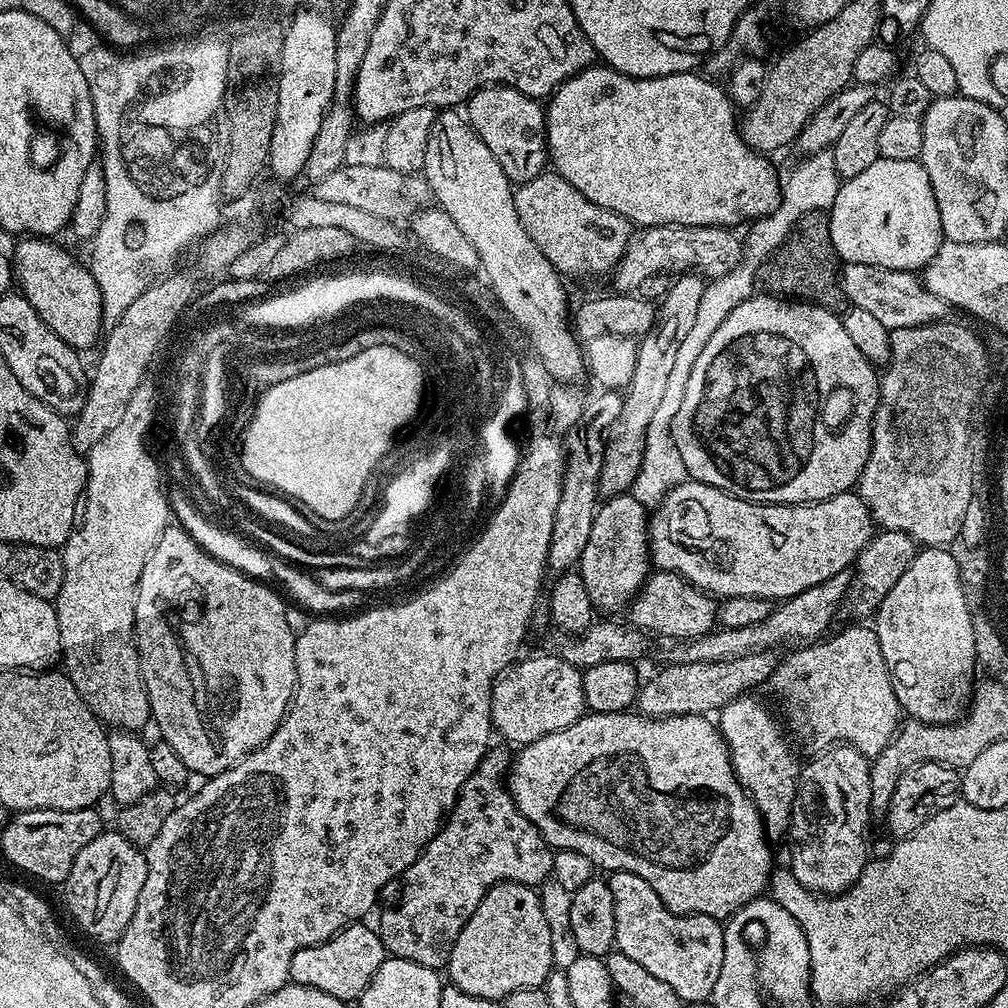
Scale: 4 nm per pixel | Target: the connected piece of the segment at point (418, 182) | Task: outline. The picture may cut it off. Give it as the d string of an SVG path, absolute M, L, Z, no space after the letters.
M344 164L314 184L314 194L327 202L342 202L355 209L366 210L393 222L411 217L417 210L423 209L430 200L430 189L423 175L390 170L383 166L358 166Z

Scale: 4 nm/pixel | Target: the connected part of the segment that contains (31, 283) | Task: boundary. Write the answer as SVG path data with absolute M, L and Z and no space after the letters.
M29 235L20 238L16 249L10 252L15 279L22 295L28 299L30 306L66 342L70 348L85 350L95 349L105 327L102 314L102 294L98 282L94 282L91 267L79 264L70 253L51 239Z

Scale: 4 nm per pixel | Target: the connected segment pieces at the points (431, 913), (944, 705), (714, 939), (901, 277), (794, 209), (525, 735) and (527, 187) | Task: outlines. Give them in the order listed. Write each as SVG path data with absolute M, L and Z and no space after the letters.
M496 750L487 752L482 758L480 765L474 770L474 774L470 774L468 781L460 787L460 793L456 799L456 804L453 806L451 812L448 813L443 823L441 823L440 831L437 832L436 837L434 837L430 843L424 845L424 851L420 853L420 857L404 871L403 876L398 876L395 880L384 885L384 889L380 892L378 901L378 913L380 912L378 931L382 938L382 942L384 943L384 951L388 956L397 956L403 960L418 962L427 968L434 968L437 970L447 969L448 959L452 953L454 942L458 938L458 934L462 934L462 926L466 926L470 914L474 914L474 910L482 902L484 895L486 895L493 886L496 884L503 884L505 880L509 880L515 884L539 886L551 877L553 849L549 848L548 843L542 838L538 826L534 826L534 822L530 822L530 818L526 818L522 814L522 810L518 810L514 798L508 793L506 777L509 771L510 756L507 756L504 752L496 752Z
M924 546L910 562L906 574L894 582L894 590L886 594L874 616L876 637L886 658L888 673L892 675L894 694L901 709L911 719L927 724L953 724L968 710L977 683L978 665L974 650L973 609L964 597L960 571L955 555L944 546Z
M613 872L607 877L610 894L614 894L614 934L616 948L626 954L626 958L634 958L650 974L655 974L662 982L667 982L674 989L674 994L689 1005L694 1006L703 1000L711 1001L712 991L718 982L718 973L722 970L722 950L724 949L724 924L709 916L680 916L671 912L654 894L650 882L638 878L638 874L629 872Z
M845 263L839 278L845 301L853 308L867 310L889 330L934 324L943 321L947 317L944 315L950 312L950 305L938 298L938 294L930 294L930 290L924 288L921 277L916 272L890 270L873 264Z
M820 150L809 156L812 157L802 161L800 168L793 172L789 180L787 177L783 181L781 204L770 214L760 216L747 225L748 240L746 236L744 258L740 261L740 267L732 272L727 272L725 276L709 279L705 283L702 302L698 305L698 314L692 324L690 334L686 334L686 338L682 338L678 355L674 361L674 371L670 373L666 391L658 405L658 411L654 414L654 419L651 420L650 426L646 430L644 461L638 470L638 478L634 480L630 489L630 495L638 498L638 502L642 502L645 509L655 509L664 501L664 496L668 492L689 479L686 462L682 462L682 454L678 454L678 446L674 446L672 423L674 422L674 414L678 414L678 406L682 406L682 394L686 394L686 382L690 382L690 370L694 366L694 362L698 362L698 354L702 354L706 342L710 342L710 334L714 334L714 330L718 330L718 326L722 326L722 322L726 322L726 318L730 318L730 314L738 305L754 295L754 289L757 287L757 268L784 245L786 238L802 218L802 214L831 209L834 198L838 198L838 190L842 181L834 166L831 151Z
M550 652L523 660L503 673L492 687L492 727L515 746L566 730L586 712L581 669Z
M545 170L533 180L519 185L513 195L513 204L526 234L534 240L534 246L546 254L548 261L564 278L607 277L624 256L634 235L631 220L590 202L552 170Z

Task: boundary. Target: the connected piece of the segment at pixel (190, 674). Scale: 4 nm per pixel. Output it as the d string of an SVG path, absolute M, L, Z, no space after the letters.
M169 526L162 534L158 546L154 546L154 554L146 558L146 566L142 566L142 578L138 582L136 595L136 649L140 655L140 673L146 686L146 694L152 711L151 719L160 727L159 735L174 746L178 758L186 762L189 773L200 775L200 778L215 778L226 770L246 759L256 748L261 748L274 734L280 721L284 719L288 705L292 703L292 695L296 692L296 636L288 625L288 612L276 592L267 588L268 584L259 579L246 576L238 569L216 560L215 556L205 552L179 526Z

